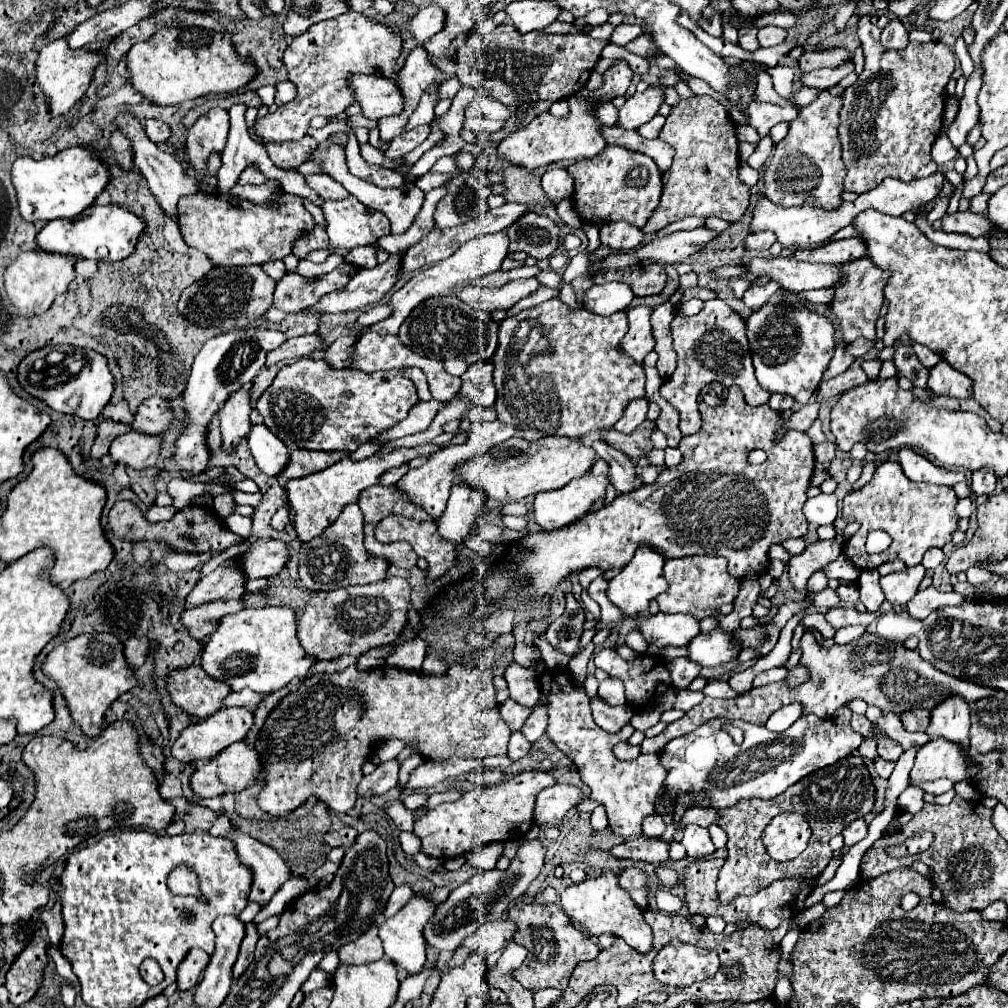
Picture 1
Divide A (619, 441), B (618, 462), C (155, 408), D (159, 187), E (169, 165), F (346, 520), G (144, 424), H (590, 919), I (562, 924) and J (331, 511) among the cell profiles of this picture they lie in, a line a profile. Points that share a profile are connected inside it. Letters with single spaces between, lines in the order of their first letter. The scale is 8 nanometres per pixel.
A
B
C G
D E
F
H
I
J

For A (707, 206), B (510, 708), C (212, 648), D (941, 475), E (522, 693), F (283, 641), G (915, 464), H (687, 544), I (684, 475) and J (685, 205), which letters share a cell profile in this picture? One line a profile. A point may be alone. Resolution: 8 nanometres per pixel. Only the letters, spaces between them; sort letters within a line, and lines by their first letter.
A J
B
C F
D G
E
H I

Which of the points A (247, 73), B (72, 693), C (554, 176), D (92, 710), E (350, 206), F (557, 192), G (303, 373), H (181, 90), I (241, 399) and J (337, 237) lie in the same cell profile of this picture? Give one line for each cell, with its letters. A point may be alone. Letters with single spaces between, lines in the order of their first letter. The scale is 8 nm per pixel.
A H
B D
C F
E J
G
I

